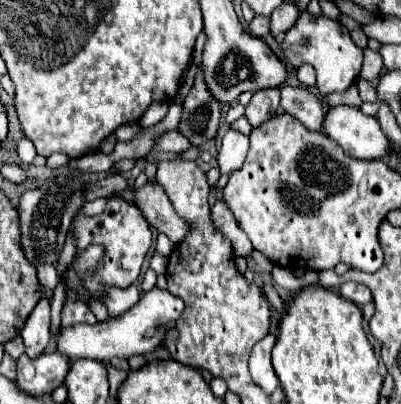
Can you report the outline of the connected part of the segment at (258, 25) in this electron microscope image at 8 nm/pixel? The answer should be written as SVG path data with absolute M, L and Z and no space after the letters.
M255 16L253 22L249 24L249 32L251 32L251 36L255 36L255 38L265 36L265 34L269 32L269 18L265 18L265 16Z

